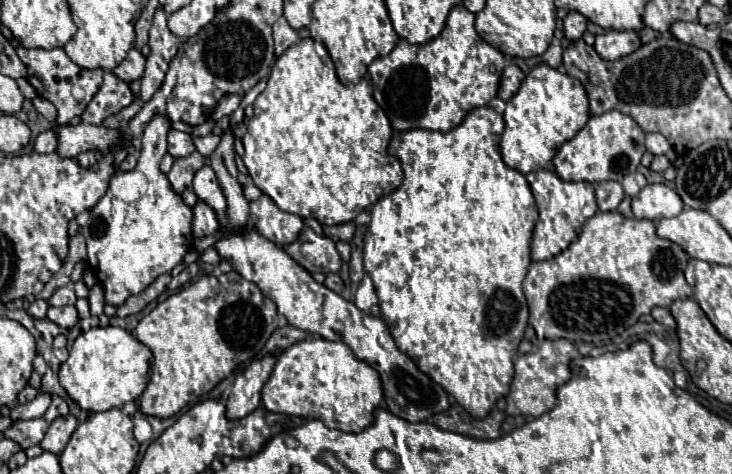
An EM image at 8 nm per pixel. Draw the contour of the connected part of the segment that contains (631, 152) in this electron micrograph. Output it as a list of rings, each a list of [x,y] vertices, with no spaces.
[[[610,110],[600,116],[592,116],[588,124],[576,134],[576,138],[568,140],[554,156],[556,174],[562,180],[572,182],[604,182],[616,180],[620,182],[626,174],[636,172],[642,154],[646,152],[644,146],[644,130],[632,120],[632,116],[622,114],[618,110]]]

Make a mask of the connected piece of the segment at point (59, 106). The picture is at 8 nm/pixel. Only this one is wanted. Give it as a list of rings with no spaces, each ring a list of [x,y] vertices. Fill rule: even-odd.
[[[16,48],[20,60],[26,64],[28,68],[28,82],[36,88],[36,92],[50,100],[56,110],[58,110],[58,118],[56,124],[64,126],[68,124],[74,116],[82,116],[84,108],[88,106],[88,100],[92,100],[92,96],[96,94],[96,88],[100,88],[100,80],[102,80],[102,70],[86,70],[76,66],[62,48],[52,48],[52,50],[28,50],[28,48]]]

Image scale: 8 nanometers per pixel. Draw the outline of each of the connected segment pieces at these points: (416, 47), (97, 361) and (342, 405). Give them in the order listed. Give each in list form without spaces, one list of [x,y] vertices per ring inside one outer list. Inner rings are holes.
[[[462,4],[452,8],[446,20],[446,26],[438,38],[426,44],[410,44],[406,40],[400,40],[388,56],[376,58],[368,66],[372,84],[374,84],[374,100],[380,104],[380,108],[384,108],[392,128],[400,132],[412,130],[412,128],[448,132],[456,128],[472,108],[486,106],[492,98],[496,98],[502,70],[504,70],[504,54],[492,48],[490,44],[486,44],[478,36],[474,28],[474,14],[468,12]]]
[[[90,328],[76,338],[68,360],[60,366],[58,378],[60,386],[82,410],[104,412],[110,408],[122,408],[126,402],[136,400],[144,392],[150,360],[152,352],[124,328]]]
[[[310,338],[282,350],[270,378],[262,388],[262,404],[270,412],[322,420],[328,428],[342,432],[362,432],[374,420],[374,410],[382,400],[378,372],[358,360],[344,342]]]

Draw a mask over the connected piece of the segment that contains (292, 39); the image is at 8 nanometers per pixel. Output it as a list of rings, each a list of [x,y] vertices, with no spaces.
[[[282,18],[276,20],[276,24],[272,26],[274,30],[274,44],[276,44],[276,56],[280,56],[286,48],[290,48],[292,44],[296,44],[300,38],[296,34],[296,30]]]

